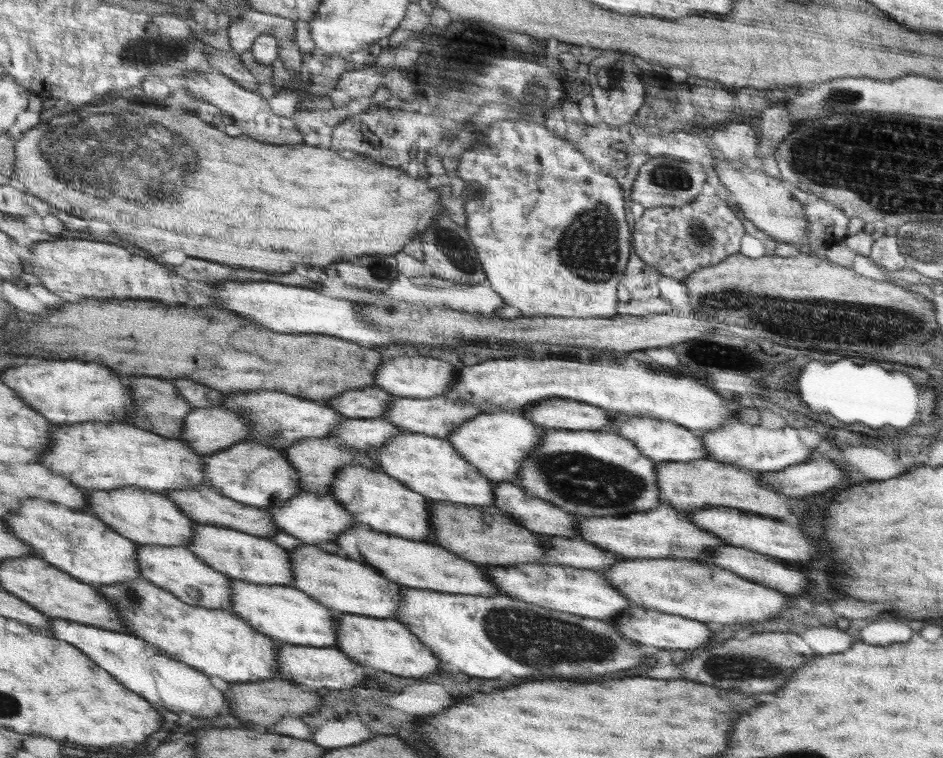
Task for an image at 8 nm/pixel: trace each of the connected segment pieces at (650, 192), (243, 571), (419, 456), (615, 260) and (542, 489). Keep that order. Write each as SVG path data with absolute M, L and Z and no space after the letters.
M656 156L648 160L636 178L630 194L632 202L638 202L645 209L656 207L679 207L692 202L700 194L700 188L706 180L707 173L701 164L686 162L672 156Z
M199 524L197 536L192 540L192 544L188 544L188 548L204 558L212 567L250 584L292 585L295 580L289 549L268 537L258 537L219 525Z
M405 431L400 436L394 436L388 440L388 443L383 447L373 450L374 458L380 466L381 471L398 480L402 485L407 488L414 489L415 492L422 493L429 500L448 501L450 503L460 503L472 507L492 506L495 504L495 481L490 478L484 477L482 473L476 469L475 465L467 462L458 449L446 438L437 436L428 436L424 433L411 433Z
M514 115L506 116L502 122L496 122L486 130L485 134L475 130L474 144L460 156L456 174L466 182L464 188L464 211L466 211L465 228L473 242L478 258L482 263L484 273L488 276L491 287L500 294L506 304L516 306L522 310L524 316L616 316L616 286L622 278L630 254L630 228L624 218L624 196L622 188L615 177L596 174L590 162L578 148L570 144L570 140L556 137L544 125L537 124L530 119L517 118Z
M548 429L540 446L528 456L518 479L512 483L532 492L532 496L552 500L560 508L568 508L568 512L586 520L650 511L662 495L658 483L658 464L651 457L644 456L631 440L616 432L602 430Z

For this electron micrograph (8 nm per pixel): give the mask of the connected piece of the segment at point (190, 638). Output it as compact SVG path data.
M146 578L122 584L100 584L100 592L120 609L128 623L128 632L147 640L166 654L199 668L200 671L232 682L256 682L274 679L280 673L279 650L282 642L256 630L240 614L232 610L196 607L182 601L175 593L164 589Z

